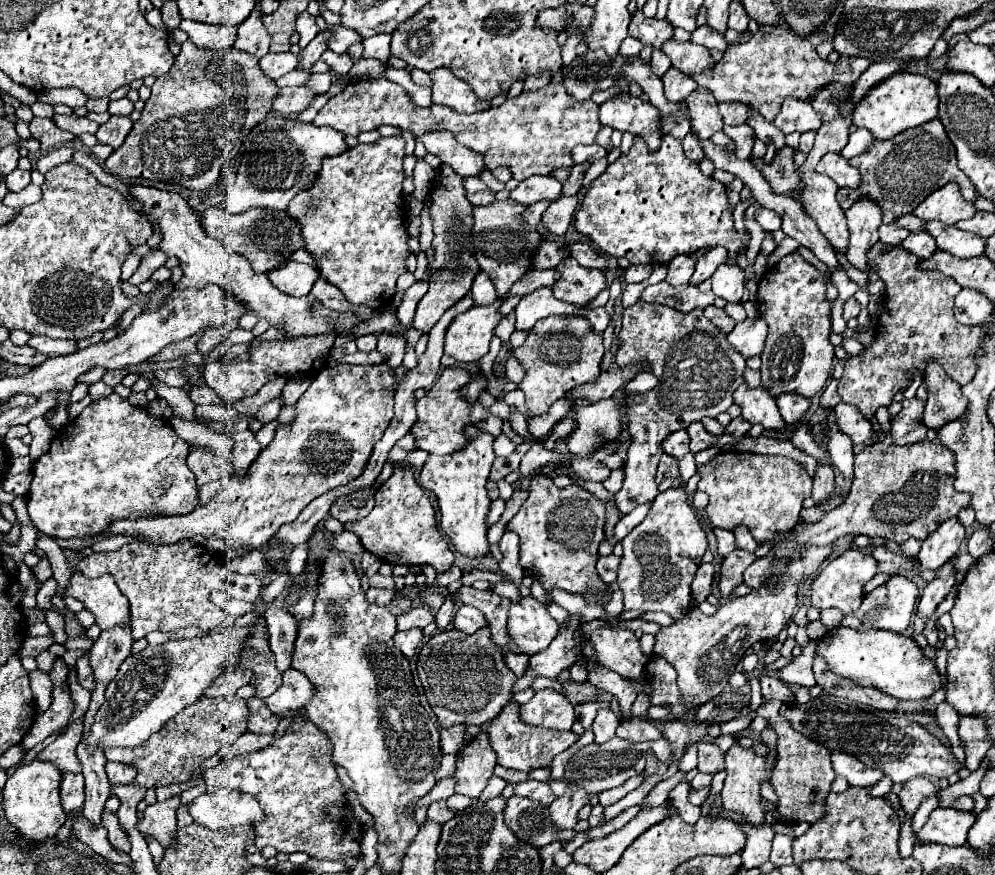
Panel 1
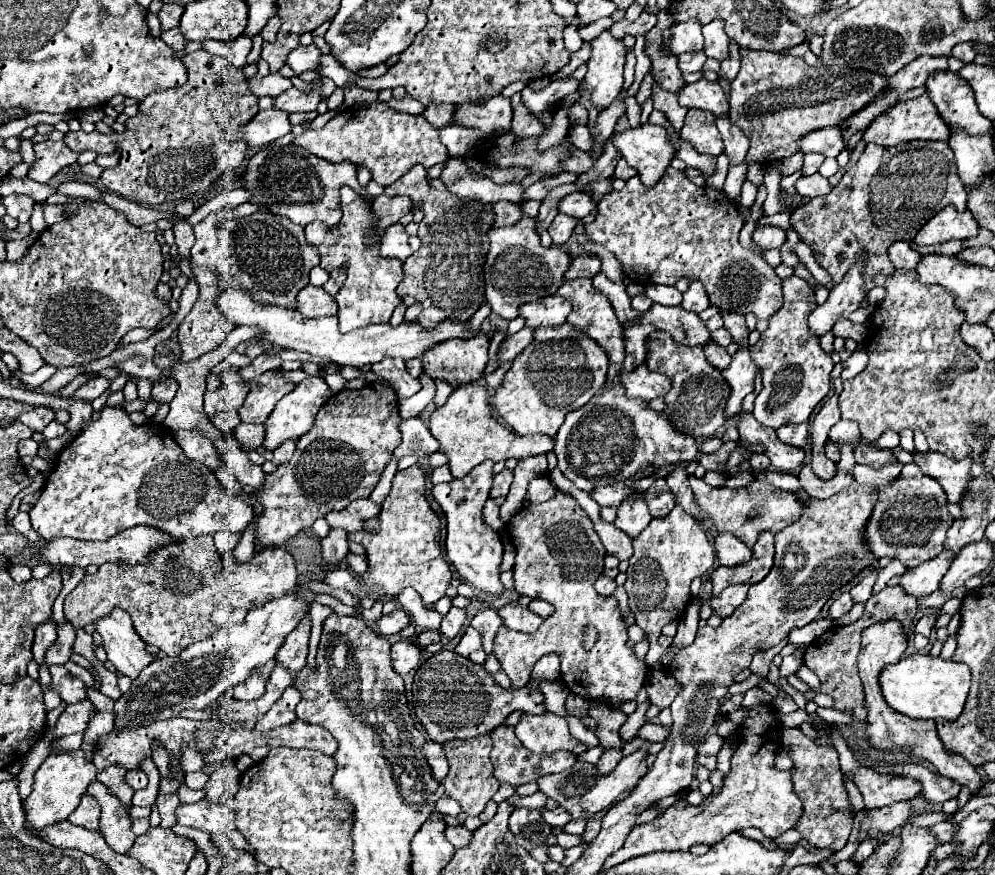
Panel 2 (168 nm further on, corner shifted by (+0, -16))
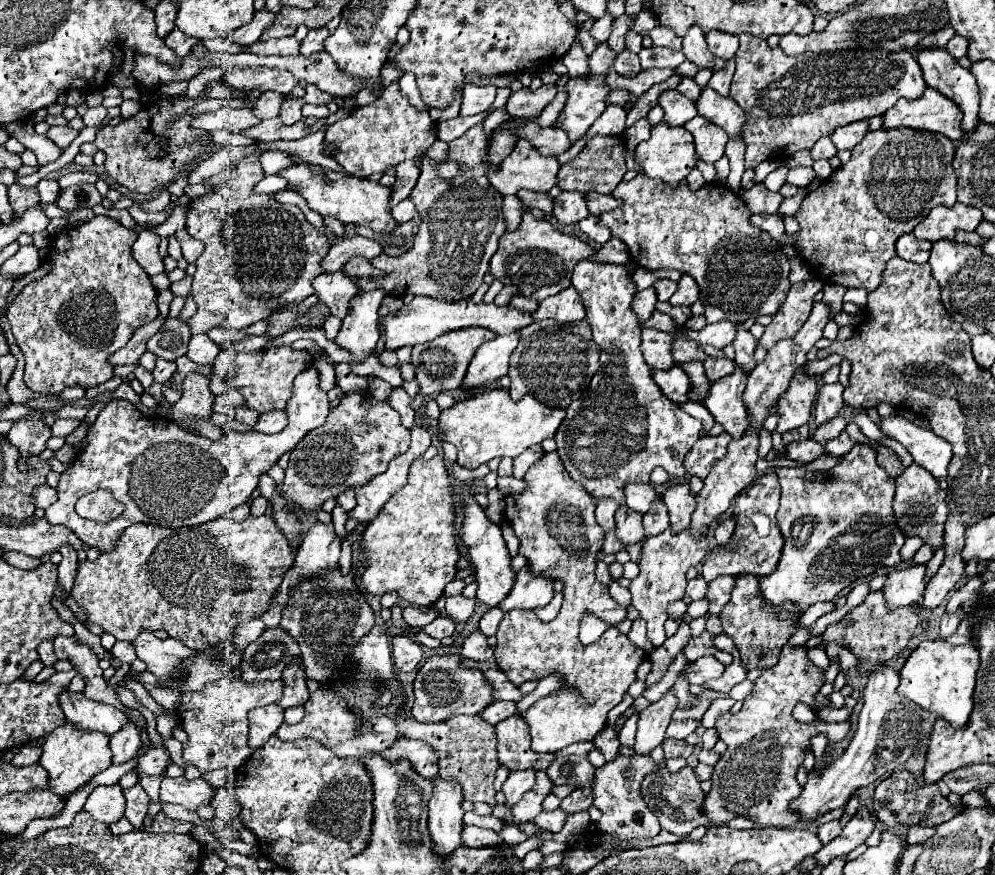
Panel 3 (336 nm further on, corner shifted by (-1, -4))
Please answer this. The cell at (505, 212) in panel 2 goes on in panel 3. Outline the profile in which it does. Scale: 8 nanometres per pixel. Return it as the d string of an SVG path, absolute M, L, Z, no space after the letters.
M519 192L517 194L521 198L523 204L531 206L531 208L539 208L545 212L545 216L553 216L553 198L549 194L541 194L541 192Z

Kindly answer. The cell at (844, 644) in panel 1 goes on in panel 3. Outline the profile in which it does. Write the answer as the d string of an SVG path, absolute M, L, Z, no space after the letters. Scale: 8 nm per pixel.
M943 640L923 642L905 662L901 670L899 694L915 702L923 710L935 712L939 718L947 720L953 728L965 728L973 710L973 690L975 674L979 670L979 650L973 644L951 646Z

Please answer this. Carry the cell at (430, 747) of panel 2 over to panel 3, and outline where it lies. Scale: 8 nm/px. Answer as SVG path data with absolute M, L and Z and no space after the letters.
M399 740L395 746L385 750L381 756L389 762L399 762L403 758L409 760L411 768L423 778L437 776L437 772L439 772L435 754L421 740Z

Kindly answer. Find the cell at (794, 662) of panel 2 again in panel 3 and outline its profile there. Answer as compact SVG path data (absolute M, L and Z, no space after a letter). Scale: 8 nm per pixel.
M822 643L819 647L809 649L808 656L809 659L823 671L830 665L830 660L826 654L826 643Z

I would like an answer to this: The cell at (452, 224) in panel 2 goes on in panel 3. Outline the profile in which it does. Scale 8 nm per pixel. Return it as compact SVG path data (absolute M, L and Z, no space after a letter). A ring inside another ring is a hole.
M479 122L461 138L449 142L445 160L423 158L419 184L415 184L409 196L423 220L419 224L419 234L415 234L415 246L397 258L385 254L373 258L371 264L379 268L383 276L371 280L353 278L361 290L369 292L373 288L383 288L385 294L393 296L413 294L435 296L439 300L461 300L471 296L471 292L483 284L483 276L489 272L489 260L505 232L505 220L501 214L503 196L499 196L487 176L489 170L497 170L499 166L489 164L487 148L489 136L483 130L483 122ZM439 162L457 162L461 172L449 180L439 178Z

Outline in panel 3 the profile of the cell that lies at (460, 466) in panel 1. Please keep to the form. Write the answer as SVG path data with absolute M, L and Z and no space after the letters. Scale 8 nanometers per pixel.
M465 486L463 488L463 496L467 500L467 512L465 512L465 520L461 524L461 540L463 544L467 546L467 552L469 552L469 558L471 558L471 564L475 568L475 576L477 576L477 600L481 604L485 604L487 608L495 608L499 606L499 602L511 592L513 584L515 584L515 576L517 572L511 568L511 556L505 548L505 540L501 536L501 528L497 524L493 524L483 508L473 500L473 488L471 486Z

